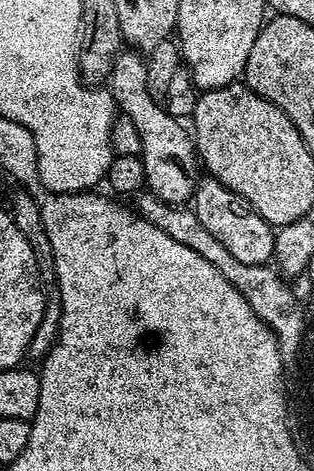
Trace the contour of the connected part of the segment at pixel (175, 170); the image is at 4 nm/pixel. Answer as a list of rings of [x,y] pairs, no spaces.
[[[117,52],[111,64],[111,100],[118,112],[137,127],[137,135],[141,135],[141,156],[150,196],[161,199],[166,205],[186,206],[194,198],[195,186],[201,176],[201,162],[192,134],[188,126],[186,129],[180,118],[169,115],[149,91],[146,60],[138,52],[126,52]]]

